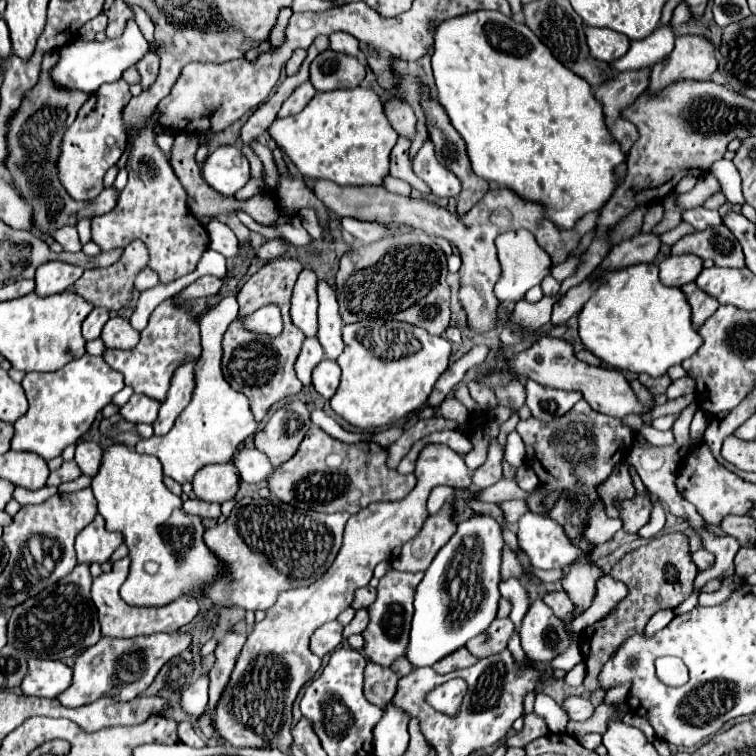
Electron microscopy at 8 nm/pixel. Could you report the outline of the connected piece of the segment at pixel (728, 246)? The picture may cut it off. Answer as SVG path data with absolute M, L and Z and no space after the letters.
M723 224L681 238L671 248L671 254L695 254L701 260L713 260L715 266L725 266L725 268L745 266L741 244L731 234L731 230Z

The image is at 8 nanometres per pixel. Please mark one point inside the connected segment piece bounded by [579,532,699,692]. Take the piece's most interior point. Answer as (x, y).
(659, 575)

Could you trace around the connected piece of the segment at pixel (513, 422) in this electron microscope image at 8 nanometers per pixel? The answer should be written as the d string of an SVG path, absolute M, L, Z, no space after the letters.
M515 413L506 422L504 422L501 425L497 440L503 449L505 448L506 437L507 437L508 433L515 430L517 423L519 421L520 421L519 415L517 413Z

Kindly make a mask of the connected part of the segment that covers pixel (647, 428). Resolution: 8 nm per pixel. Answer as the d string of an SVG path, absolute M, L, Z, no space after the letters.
M643 422L641 436L653 446L669 446L669 444L673 444L673 434L671 432L659 432L649 422Z

